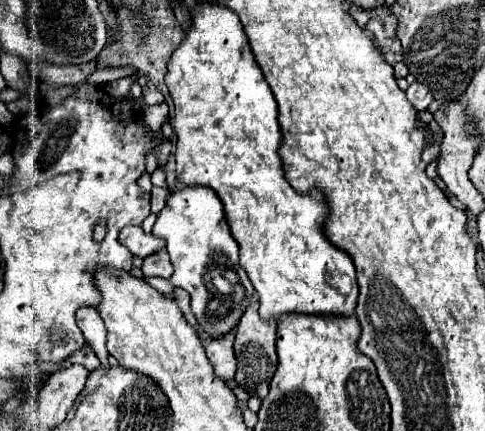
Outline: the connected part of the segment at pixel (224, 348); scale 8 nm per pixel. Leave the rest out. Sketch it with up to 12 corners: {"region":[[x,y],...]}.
{"region":[[234,334],[206,346],[208,360],[222,380],[234,378]]}

